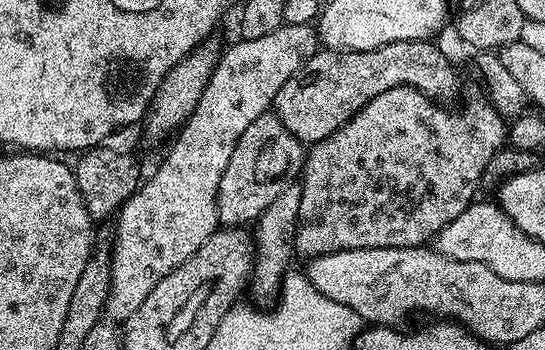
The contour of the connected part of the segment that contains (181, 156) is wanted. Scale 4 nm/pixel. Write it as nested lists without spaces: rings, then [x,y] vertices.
[[[286,24],[273,30],[263,38],[253,40],[237,39],[223,49],[220,60],[216,63],[214,74],[210,74],[210,82],[206,82],[206,90],[202,90],[202,98],[198,98],[198,106],[188,115],[183,127],[175,133],[171,141],[172,149],[164,156],[164,161],[156,168],[152,177],[141,183],[138,191],[121,206],[114,220],[114,239],[112,249],[112,289],[108,295],[106,316],[109,321],[123,322],[146,302],[150,290],[166,278],[186,258],[195,254],[206,241],[216,233],[220,224],[218,214],[218,182],[222,182],[222,174],[230,162],[230,154],[234,154],[234,146],[238,146],[238,138],[248,129],[250,122],[272,108],[274,98],[282,86],[286,86],[286,78],[290,78],[307,60],[318,51],[318,32],[312,24]]]

